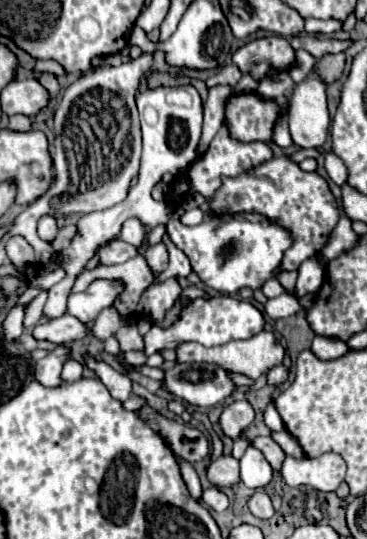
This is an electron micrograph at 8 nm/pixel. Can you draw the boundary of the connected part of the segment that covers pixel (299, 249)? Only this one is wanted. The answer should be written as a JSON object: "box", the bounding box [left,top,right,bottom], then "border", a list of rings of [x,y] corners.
{"box":[210,155,340,273],"border":[[[288,155],[272,157],[264,165],[256,165],[256,169],[250,169],[240,177],[224,177],[220,189],[210,199],[210,211],[214,215],[220,215],[220,211],[258,213],[262,217],[268,217],[270,221],[276,221],[282,229],[288,229],[292,245],[284,253],[284,261],[280,263],[280,269],[276,273],[296,271],[302,261],[318,255],[340,219],[338,203],[326,179],[320,177],[316,171],[302,171],[298,163],[294,163]]]}

